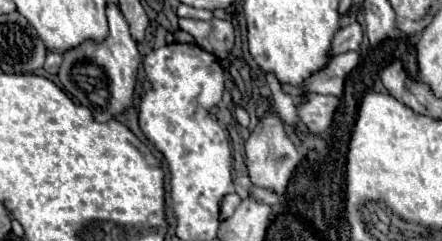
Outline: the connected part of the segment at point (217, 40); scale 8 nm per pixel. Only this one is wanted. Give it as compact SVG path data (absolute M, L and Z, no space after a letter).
M180 17L178 25L182 31L190 33L204 51L210 51L218 59L228 57L234 45L234 27L230 21L220 21L220 19L196 21Z

